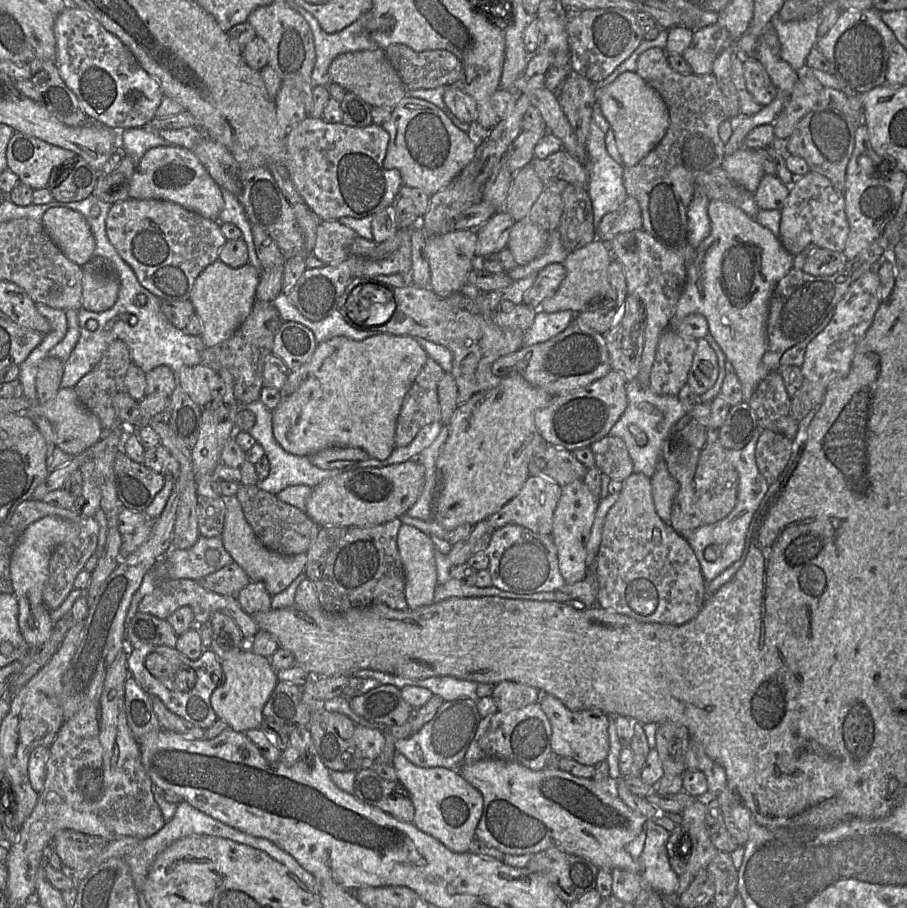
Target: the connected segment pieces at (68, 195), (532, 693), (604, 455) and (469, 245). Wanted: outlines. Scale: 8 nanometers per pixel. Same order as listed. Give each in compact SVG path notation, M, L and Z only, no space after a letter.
M74 157L58 168L64 168L61 182L53 188L48 187L53 199L58 202L77 202L92 195L97 179L102 171L91 167L83 158Z
M501 681L494 685L491 697L498 710L518 709L535 702L541 698L541 692L530 685Z
M606 435L589 448L595 457L595 466L611 479L623 481L633 473L633 462L624 441Z
M469 229L427 237L425 252L430 268L430 289L439 298L446 298L452 293L460 291L467 284L469 273L473 268L477 267L476 243L476 231Z

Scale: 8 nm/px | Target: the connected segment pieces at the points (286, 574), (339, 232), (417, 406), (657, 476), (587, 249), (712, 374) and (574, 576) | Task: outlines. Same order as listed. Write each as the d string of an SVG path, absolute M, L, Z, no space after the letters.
M237 495L225 499L226 514L222 532L225 549L232 556L234 562L245 570L251 581L262 582L272 597L281 593L304 572L307 563L307 552L294 556L284 556L267 549L254 534Z
M320 220L312 255L325 265L339 264L352 257L349 249L357 237L352 229L340 224L338 220Z
M428 357L401 405L395 429L395 447L407 446L424 426L441 422L437 386L444 374L440 365Z
M661 459L654 474L651 476L654 506L662 521L670 525L671 510L679 485L668 471L666 462Z
M595 240L581 249L569 253L562 263L566 270L565 278L556 293L539 304L538 311L552 313L570 310L579 313L591 303L605 299L615 301L617 294L608 279L608 267L612 259L607 244L600 240Z
M705 338L697 340L697 350L688 373L688 385L701 396L715 384L719 373L717 355Z
M583 479L575 480L561 488L561 496L554 512L551 537L557 550L559 570L565 583L576 583L587 576L586 546L598 505L599 499L593 495Z

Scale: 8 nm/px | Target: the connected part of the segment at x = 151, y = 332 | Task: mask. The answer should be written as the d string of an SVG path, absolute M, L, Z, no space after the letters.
M116 253L110 257L112 269L120 281L118 298L112 308L103 312L78 310L80 337L64 363L60 389L74 387L98 364L103 353L115 340L123 341L129 348L131 361L145 373L166 365L177 375L184 367L201 364L201 353L206 348L200 336L192 336L174 327L160 310L160 299L145 289L138 281L134 271Z

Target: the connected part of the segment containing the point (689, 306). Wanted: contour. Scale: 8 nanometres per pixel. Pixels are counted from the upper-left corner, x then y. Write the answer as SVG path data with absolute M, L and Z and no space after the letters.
M711 200L708 204L708 216L711 232L696 248L694 259L687 264L686 284L670 327L676 326L690 314L703 315L708 322L709 334L719 345L741 383L743 402L749 403L759 383L771 372L763 363L763 355L767 349L769 303L777 282L793 268L794 256L769 229L731 203Z

